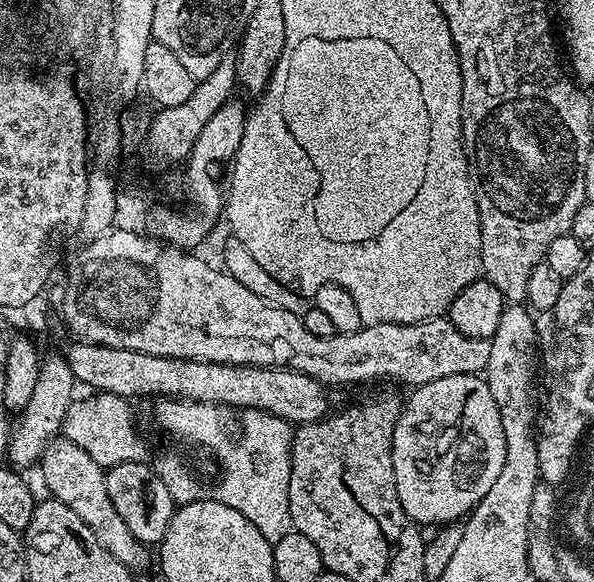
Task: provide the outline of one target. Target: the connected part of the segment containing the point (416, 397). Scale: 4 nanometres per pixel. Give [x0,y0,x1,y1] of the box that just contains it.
[393,374,505,526]

